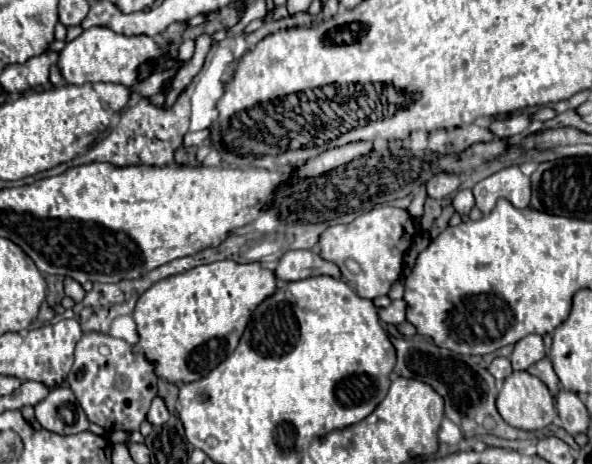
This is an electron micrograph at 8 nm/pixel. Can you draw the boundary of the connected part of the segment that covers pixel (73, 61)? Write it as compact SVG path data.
M93 26L93 28L85 30L81 36L77 36L75 40L67 42L67 46L59 52L57 68L67 84L81 86L85 82L115 82L115 84L131 86L133 90L139 90L145 96L153 96L161 90L161 84L165 78L175 76L175 72L179 70L181 64L177 60L161 62L153 70L153 74L149 78L145 78L143 82L137 82L137 68L141 62L159 58L163 54L165 54L165 48L161 48L149 36L123 36L123 34L115 34L113 30L109 30L105 26Z

